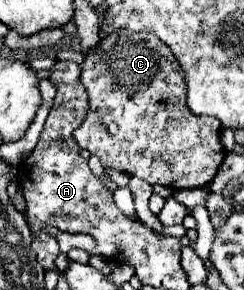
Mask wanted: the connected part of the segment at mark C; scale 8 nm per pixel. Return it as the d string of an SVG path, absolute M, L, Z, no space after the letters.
M117 30L103 36L101 46L85 56L81 82L89 94L89 112L85 122L73 132L73 138L79 148L87 148L97 156L105 168L115 168L149 184L163 184L173 190L203 188L215 178L225 158L225 148L219 140L221 122L211 116L195 116L187 108L183 72L173 60L171 50L155 34Z

